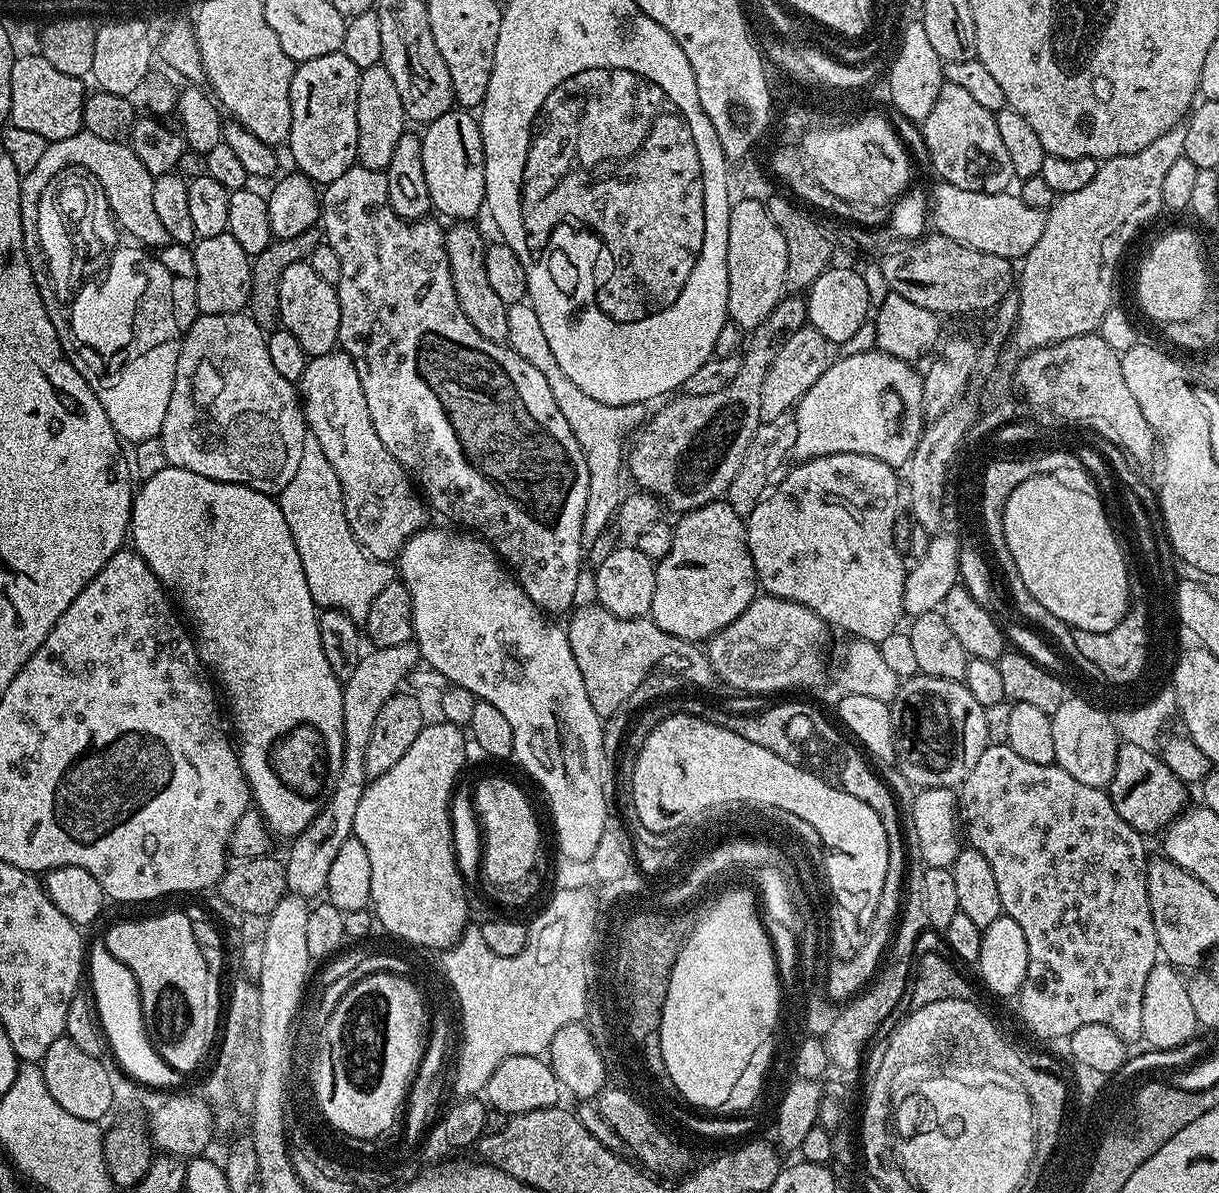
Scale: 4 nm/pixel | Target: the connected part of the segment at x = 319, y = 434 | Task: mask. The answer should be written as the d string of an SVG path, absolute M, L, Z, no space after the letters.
M342 350L311 357L298 382L298 395L302 401L307 431L318 438L318 443L326 454L326 461L330 462L341 483L346 521L349 522L354 538L373 559L395 561L403 550L404 543L425 527L426 504L418 492L416 497L409 473L393 458L390 450L382 446L382 438L378 438L378 430L374 430L374 422L370 422L370 410L366 410L366 394L362 394L362 382L358 382L358 372L353 360Z

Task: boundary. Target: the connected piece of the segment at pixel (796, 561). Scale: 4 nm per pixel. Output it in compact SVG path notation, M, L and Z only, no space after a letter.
M830 454L829 456L819 456L813 460L806 460L789 467L784 473L784 481L769 494L764 500L746 517L746 527L748 530L748 545L750 554L754 562L754 570L759 587L767 595L777 596L790 602L798 602L814 614L818 614L824 619L825 624L833 629L841 628L844 632L849 632L849 637L858 640L868 640L871 644L879 645L886 634L897 631L900 616L905 615L904 610L904 577L906 575L905 557L894 546L894 522L897 516L901 515L900 500L902 504L902 484L896 481L897 469L891 468L886 462L878 458L870 458L866 454Z

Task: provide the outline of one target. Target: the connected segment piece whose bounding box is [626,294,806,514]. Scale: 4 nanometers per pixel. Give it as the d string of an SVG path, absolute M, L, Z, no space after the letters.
M800 294L785 295L770 310L770 318L756 328L751 329L746 340L746 347L740 356L740 369L734 382L714 394L701 396L681 395L681 400L672 400L660 409L653 411L644 421L638 434L633 435L630 447L626 452L626 472L636 479L635 487L654 496L660 497L665 509L673 508L676 514L690 510L698 510L710 502L721 499L727 493L730 482L734 482L734 474L738 474L738 466L742 466L742 458L762 423L762 382L766 382L766 370L770 370L770 362L778 358L778 350L786 346L788 339L806 324L806 300Z

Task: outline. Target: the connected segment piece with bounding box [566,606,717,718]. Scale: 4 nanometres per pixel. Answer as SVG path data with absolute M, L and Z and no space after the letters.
M599 606L577 607L571 613L572 621L566 624L570 650L574 650L574 662L578 662L578 670L582 670L582 682L586 682L586 694L590 698L590 706L601 716L606 718L642 686L648 676L657 672L660 674L685 674L688 680L700 688L708 688L717 683L716 672L710 666L707 655L700 652L691 640L683 640L677 636L666 634L651 618L618 618L618 614L610 614L610 610Z

